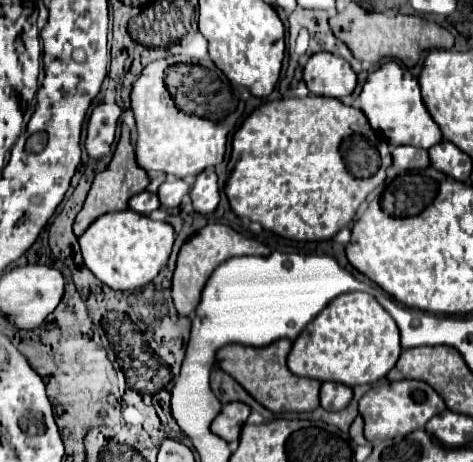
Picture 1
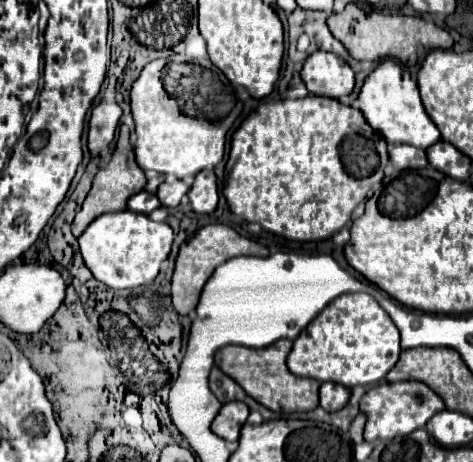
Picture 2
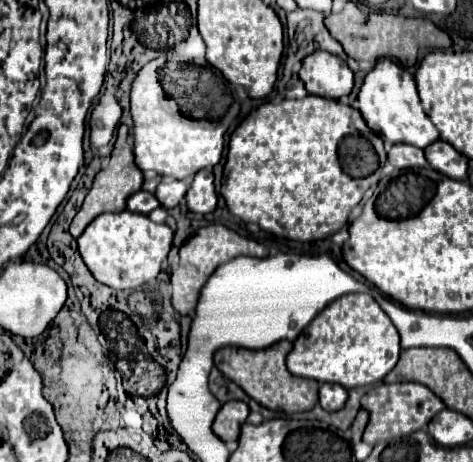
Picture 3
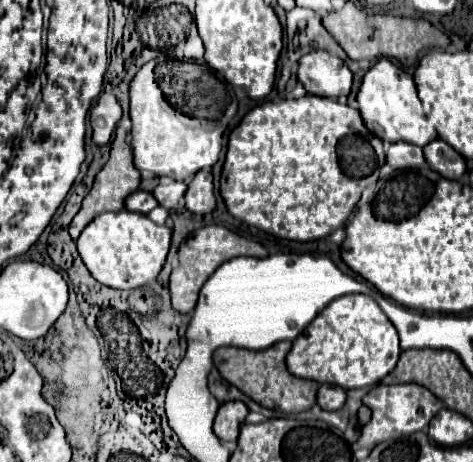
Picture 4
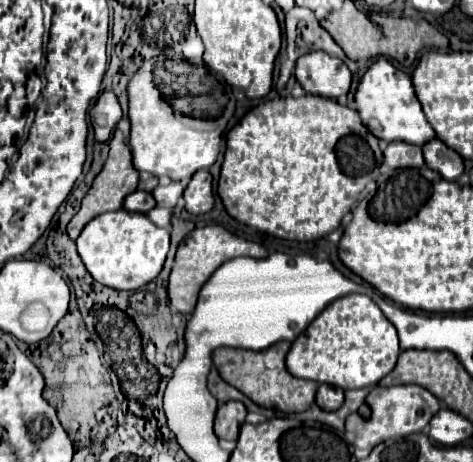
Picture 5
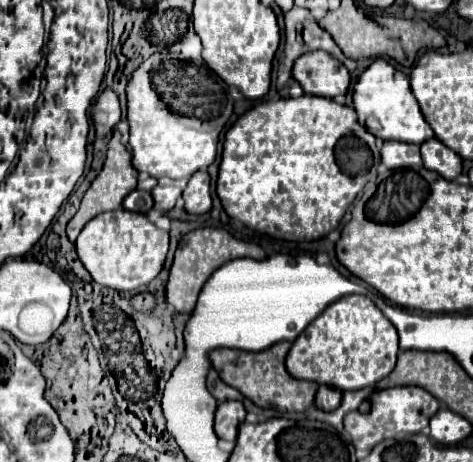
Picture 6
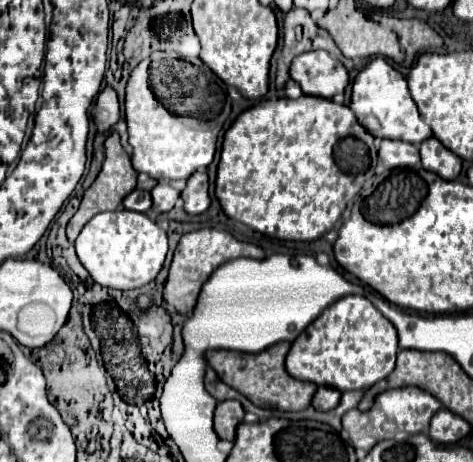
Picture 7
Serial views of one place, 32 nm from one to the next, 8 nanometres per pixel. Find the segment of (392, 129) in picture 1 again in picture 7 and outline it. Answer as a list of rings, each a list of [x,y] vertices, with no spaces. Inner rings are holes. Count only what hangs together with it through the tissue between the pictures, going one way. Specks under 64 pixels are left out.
[[[384,58],[370,60],[354,78],[350,108],[356,114],[360,126],[376,138],[392,138],[404,140],[412,144],[422,144],[432,136],[430,126],[420,118],[418,108],[408,92],[406,78],[394,70]]]

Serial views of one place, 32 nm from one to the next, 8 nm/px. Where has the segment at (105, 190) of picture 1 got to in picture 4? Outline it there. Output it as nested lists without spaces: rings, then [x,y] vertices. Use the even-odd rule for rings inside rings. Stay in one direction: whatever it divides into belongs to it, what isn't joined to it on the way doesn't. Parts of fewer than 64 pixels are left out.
[[[118,128],[118,130],[116,130],[116,136],[114,136],[114,140],[112,140],[112,144],[110,144],[110,160],[108,160],[106,166],[98,172],[92,190],[90,190],[90,192],[86,194],[86,198],[82,200],[80,212],[72,218],[72,222],[70,222],[70,226],[68,226],[70,236],[76,240],[76,238],[80,236],[80,232],[86,228],[86,224],[92,222],[98,214],[122,210],[126,196],[130,196],[132,192],[136,192],[138,186],[140,186],[140,172],[138,172],[136,166],[132,164],[132,150],[130,150],[128,142],[126,142],[126,132],[124,132],[122,128]]]

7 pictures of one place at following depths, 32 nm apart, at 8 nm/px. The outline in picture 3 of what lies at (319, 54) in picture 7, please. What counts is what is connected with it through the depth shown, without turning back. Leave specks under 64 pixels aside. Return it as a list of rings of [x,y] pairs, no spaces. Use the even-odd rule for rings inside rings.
[[[330,52],[308,54],[302,60],[298,76],[304,82],[308,94],[318,94],[334,100],[348,96],[354,86],[354,74],[348,64]]]

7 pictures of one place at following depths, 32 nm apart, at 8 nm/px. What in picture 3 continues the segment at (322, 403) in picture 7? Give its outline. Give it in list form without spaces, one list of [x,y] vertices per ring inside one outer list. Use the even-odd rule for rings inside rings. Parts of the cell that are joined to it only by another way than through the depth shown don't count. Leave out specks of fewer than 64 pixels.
[[[320,384],[320,392],[318,392],[318,404],[324,410],[340,410],[344,408],[348,400],[348,390],[342,388],[340,384]]]

